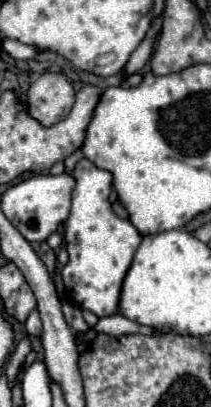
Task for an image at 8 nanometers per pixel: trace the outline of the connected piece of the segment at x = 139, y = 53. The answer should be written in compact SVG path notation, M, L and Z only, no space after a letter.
M158 18L158 20L152 22L152 28L148 30L144 42L132 52L132 56L130 56L130 60L128 60L126 68L124 68L124 76L132 76L132 74L140 72L146 66L146 62L148 62L148 58L152 54L152 42L154 42L156 34L160 32L160 26L162 26L162 18Z

